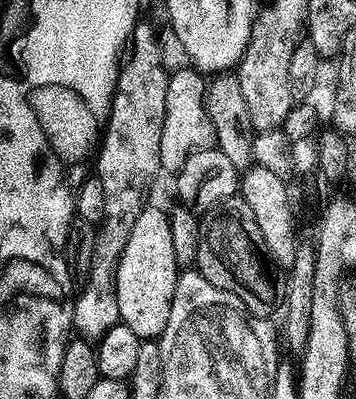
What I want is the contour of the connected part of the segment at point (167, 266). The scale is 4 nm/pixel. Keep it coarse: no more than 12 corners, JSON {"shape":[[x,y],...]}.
{"shape":[[139,209],[117,269],[121,322],[160,339],[179,267],[168,213]]}

